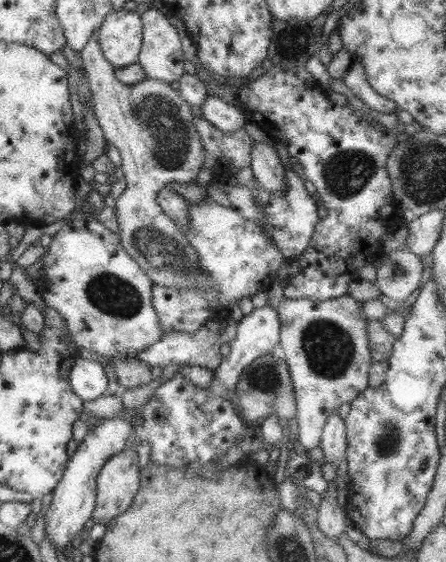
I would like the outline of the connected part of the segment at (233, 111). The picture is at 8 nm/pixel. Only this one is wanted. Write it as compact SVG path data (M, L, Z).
M207 95L200 108L202 117L225 134L239 130L247 122L239 105L225 103L220 97Z

